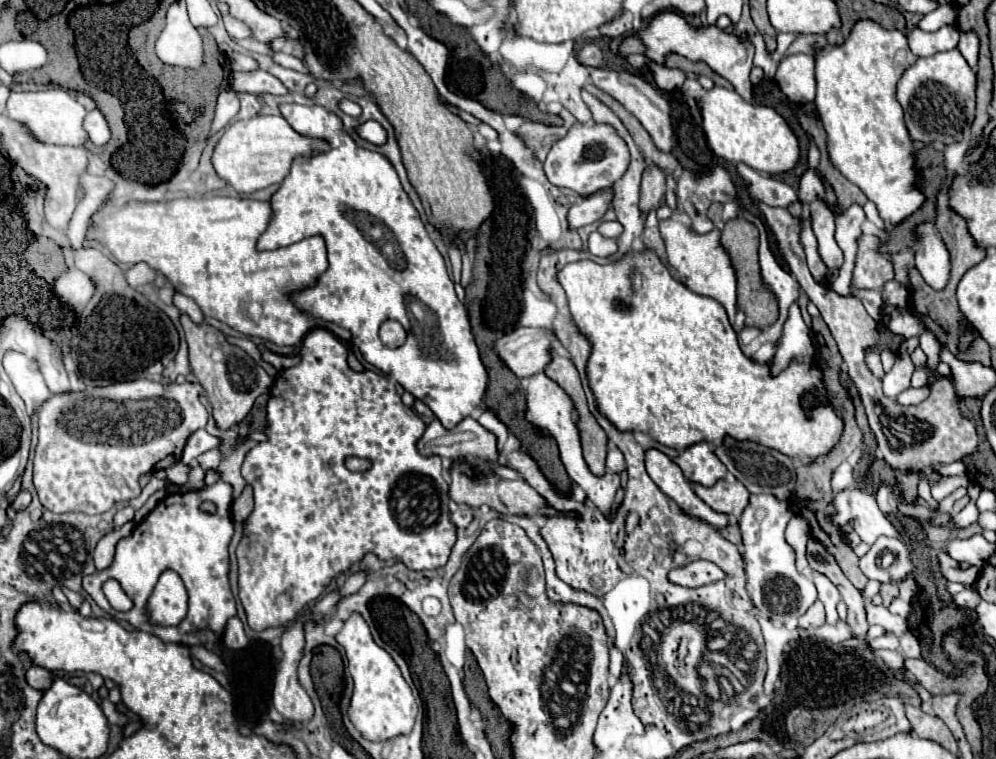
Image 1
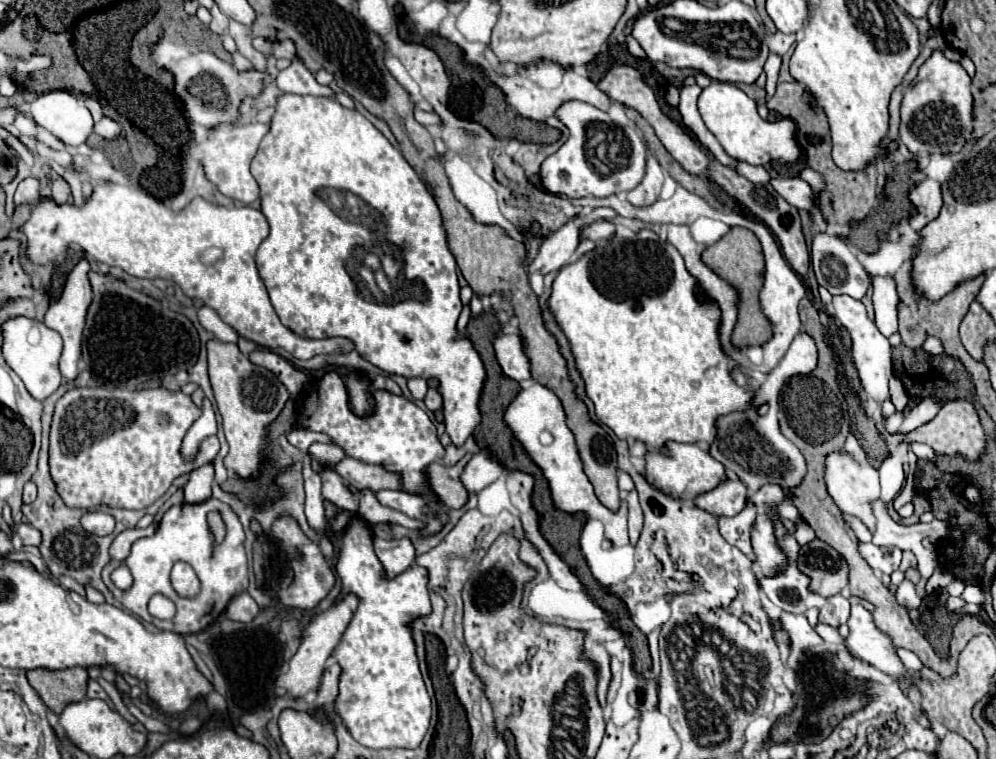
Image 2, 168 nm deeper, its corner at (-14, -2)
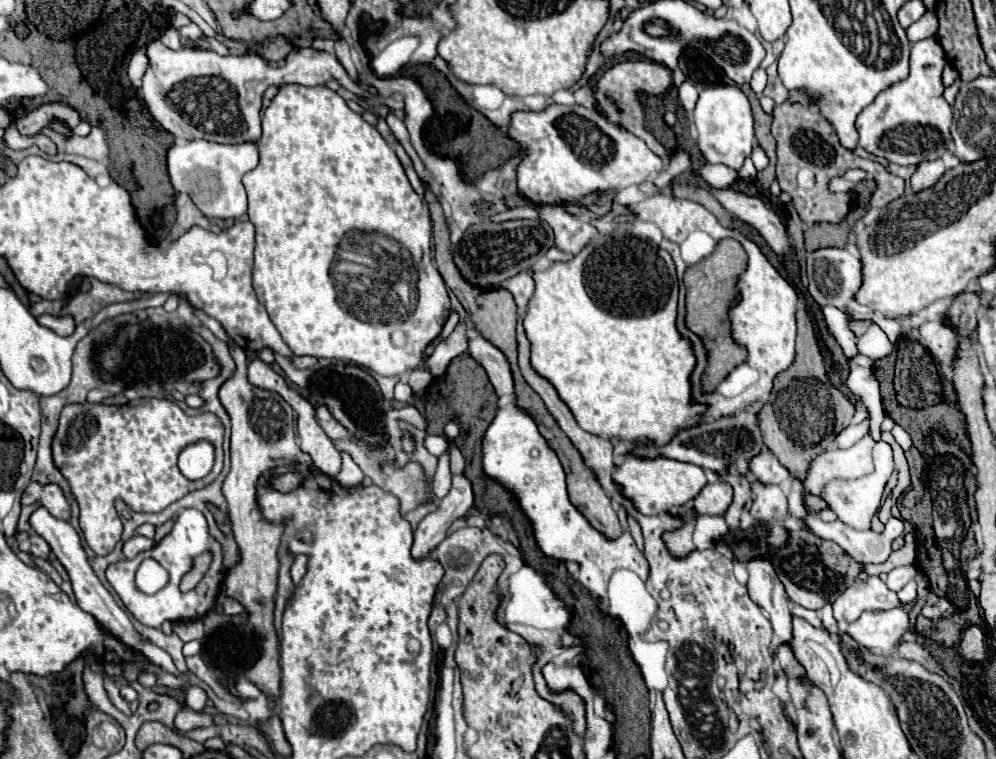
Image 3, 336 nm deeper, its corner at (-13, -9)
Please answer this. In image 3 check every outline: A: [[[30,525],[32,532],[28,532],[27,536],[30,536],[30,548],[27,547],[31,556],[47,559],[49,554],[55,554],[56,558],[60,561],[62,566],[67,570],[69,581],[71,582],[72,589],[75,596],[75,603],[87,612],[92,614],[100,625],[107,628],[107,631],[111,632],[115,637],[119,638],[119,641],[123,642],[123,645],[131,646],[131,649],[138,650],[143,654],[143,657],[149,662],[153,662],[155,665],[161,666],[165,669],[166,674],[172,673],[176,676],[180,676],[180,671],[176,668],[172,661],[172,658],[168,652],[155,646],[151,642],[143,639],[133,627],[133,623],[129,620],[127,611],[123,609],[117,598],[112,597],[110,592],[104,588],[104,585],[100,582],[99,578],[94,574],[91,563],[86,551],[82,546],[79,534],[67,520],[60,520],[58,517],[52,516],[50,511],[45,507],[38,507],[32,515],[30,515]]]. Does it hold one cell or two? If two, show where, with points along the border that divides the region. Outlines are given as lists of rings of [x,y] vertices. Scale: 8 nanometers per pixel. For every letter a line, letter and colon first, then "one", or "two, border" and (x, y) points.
A: two, border (32, 532), (37, 533), (47, 543), (51, 552)

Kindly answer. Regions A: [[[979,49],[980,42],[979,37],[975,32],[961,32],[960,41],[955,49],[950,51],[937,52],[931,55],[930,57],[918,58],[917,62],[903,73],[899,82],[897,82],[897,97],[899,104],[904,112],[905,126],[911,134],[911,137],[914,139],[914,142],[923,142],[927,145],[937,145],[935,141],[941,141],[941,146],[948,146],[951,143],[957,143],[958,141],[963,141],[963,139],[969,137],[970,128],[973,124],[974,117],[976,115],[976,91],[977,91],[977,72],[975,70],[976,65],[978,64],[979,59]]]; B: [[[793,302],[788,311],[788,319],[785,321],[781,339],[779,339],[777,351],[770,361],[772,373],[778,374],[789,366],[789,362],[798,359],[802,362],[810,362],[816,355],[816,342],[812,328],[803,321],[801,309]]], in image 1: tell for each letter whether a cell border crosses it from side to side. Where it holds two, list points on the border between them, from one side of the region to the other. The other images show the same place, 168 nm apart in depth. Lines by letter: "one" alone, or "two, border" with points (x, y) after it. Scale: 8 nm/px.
A: two, border (955, 48), (963, 58), (974, 69)
B: one

